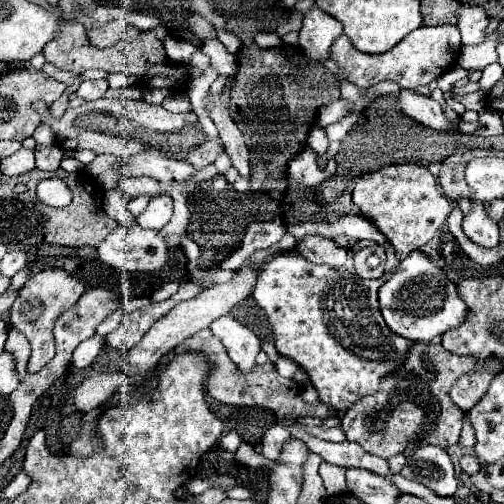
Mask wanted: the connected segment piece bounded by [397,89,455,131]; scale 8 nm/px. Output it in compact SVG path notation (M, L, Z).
M401 89L397 93L397 105L399 105L401 113L405 113L407 117L411 117L413 121L417 121L425 127L439 129L439 131L451 131L455 127L455 123L445 119L443 109L437 101L433 101L431 97L419 95L411 89Z

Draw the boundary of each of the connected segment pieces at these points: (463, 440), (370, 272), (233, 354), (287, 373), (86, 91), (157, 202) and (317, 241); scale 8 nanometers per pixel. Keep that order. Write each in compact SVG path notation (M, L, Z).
M463 417L463 429L461 429L459 445L461 445L461 447L473 447L473 445L475 445L475 437L473 437L473 425L469 425L469 417Z
M369 245L355 253L355 273L363 279L379 279L385 273L385 249Z
M225 315L223 323L211 325L211 331L223 341L229 357L243 373L255 367L255 357L261 351L261 341L251 329L247 329L233 317Z
M279 357L279 361L277 361L277 371L283 375L283 377L293 377L293 373L299 369L299 365L293 361L293 359L289 359L289 357Z
M101 79L101 81L83 81L77 89L77 97L79 99L85 99L85 101L95 101L95 99L101 99L107 91L107 81Z
M167 195L153 197L147 205L147 209L139 215L139 225L145 229L163 229L173 215L173 199Z
M305 235L297 241L297 253L311 263L325 263L335 269L345 265L347 249L337 247L333 239L323 235Z

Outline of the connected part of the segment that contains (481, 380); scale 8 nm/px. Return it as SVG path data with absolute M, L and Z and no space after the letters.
M477 365L477 369L473 369L473 373L467 373L465 377L457 379L455 385L451 387L453 403L463 413L467 413L485 395L491 379L493 379L493 373L485 373L485 367Z

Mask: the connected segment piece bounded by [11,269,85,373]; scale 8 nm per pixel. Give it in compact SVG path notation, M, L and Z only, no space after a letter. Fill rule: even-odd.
M45 269L37 275L33 275L25 287L21 289L21 297L11 307L11 325L21 329L25 337L29 339L33 353L29 359L29 371L35 373L43 365L49 363L49 359L55 353L55 341L53 341L53 323L55 319L67 311L81 295L85 293L85 287L79 279L69 275L65 269Z

